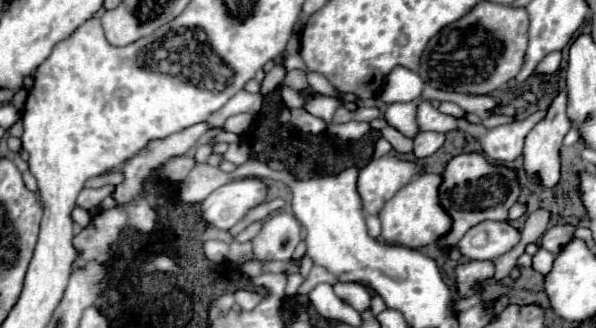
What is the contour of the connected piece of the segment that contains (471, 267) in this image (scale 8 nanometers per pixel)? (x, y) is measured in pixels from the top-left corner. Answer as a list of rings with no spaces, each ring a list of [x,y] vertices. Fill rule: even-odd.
[[[470,261],[466,265],[456,267],[456,281],[458,281],[458,291],[462,297],[470,297],[476,289],[478,283],[494,275],[494,263],[492,261]]]

